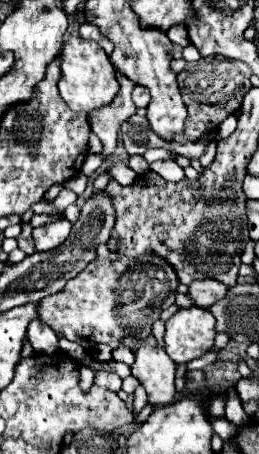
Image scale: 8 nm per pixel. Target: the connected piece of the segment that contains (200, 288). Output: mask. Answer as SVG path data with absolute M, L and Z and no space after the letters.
M195 280L189 284L189 298L193 306L199 308L209 308L217 300L221 300L227 292L227 286L217 282L217 280Z

